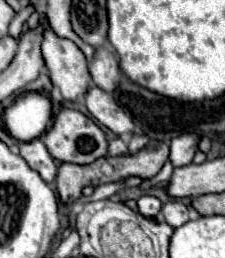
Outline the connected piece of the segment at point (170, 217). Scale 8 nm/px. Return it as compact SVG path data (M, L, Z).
M169 200L169 202L165 202L159 216L161 216L169 226L173 226L173 228L183 226L183 224L191 218L189 208L187 208L181 200Z

